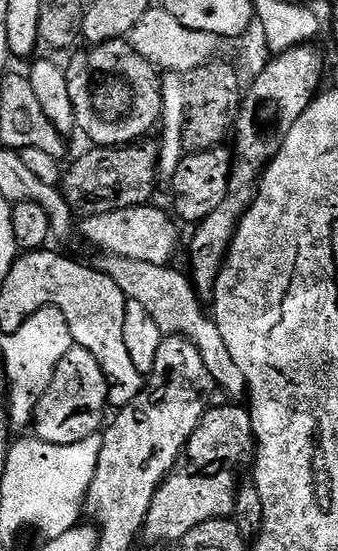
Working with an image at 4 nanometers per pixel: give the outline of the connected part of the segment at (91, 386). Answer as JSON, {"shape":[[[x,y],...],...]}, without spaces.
{"shape":[[[73,344],[52,372],[50,383],[32,417],[34,436],[39,441],[55,445],[78,443],[87,437],[97,436],[105,428],[104,412],[109,412],[109,409],[108,380],[104,378],[98,359],[94,359],[94,355],[82,346]]]}

